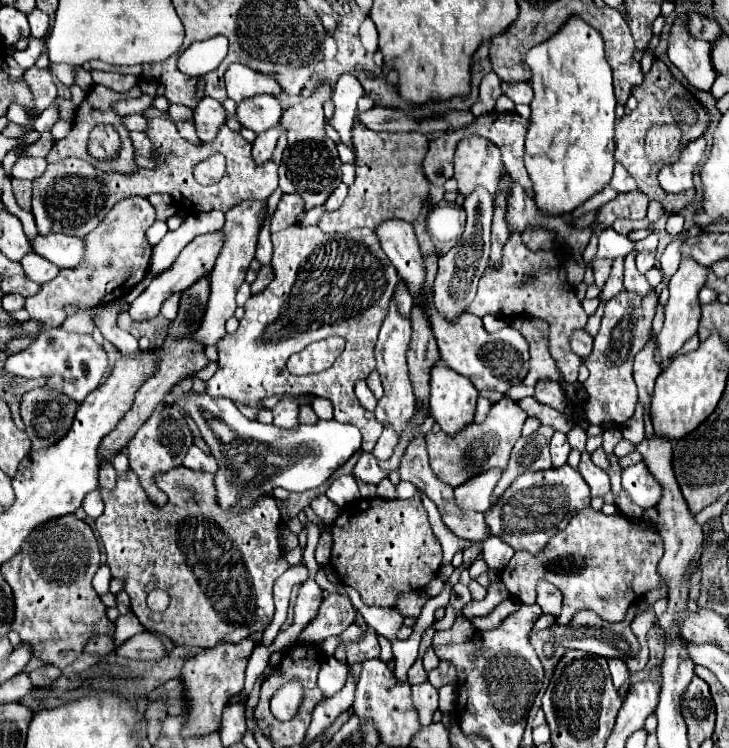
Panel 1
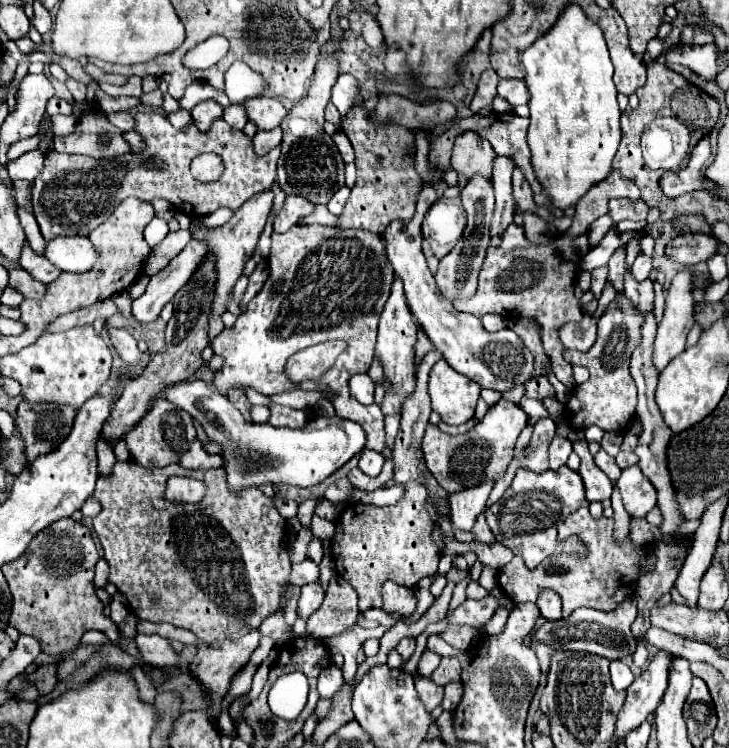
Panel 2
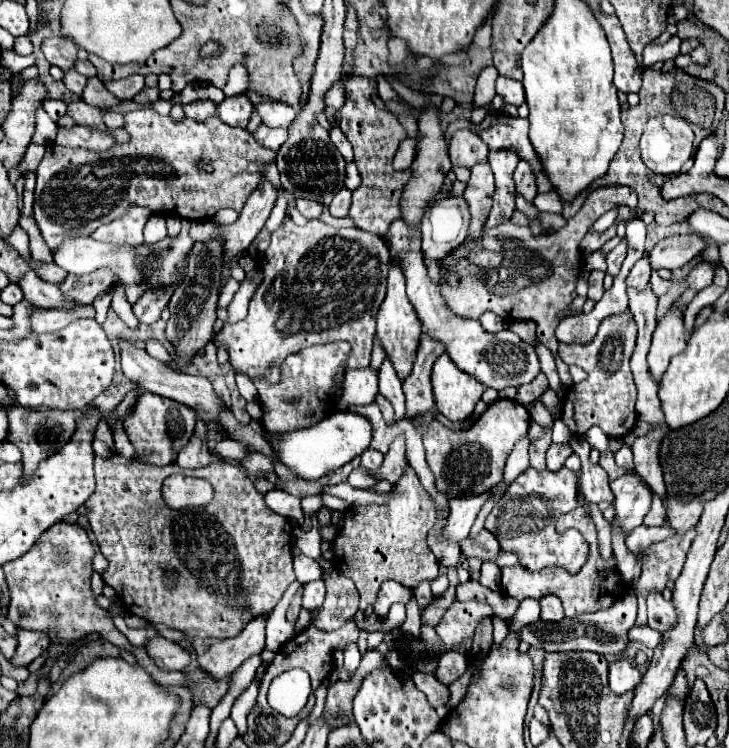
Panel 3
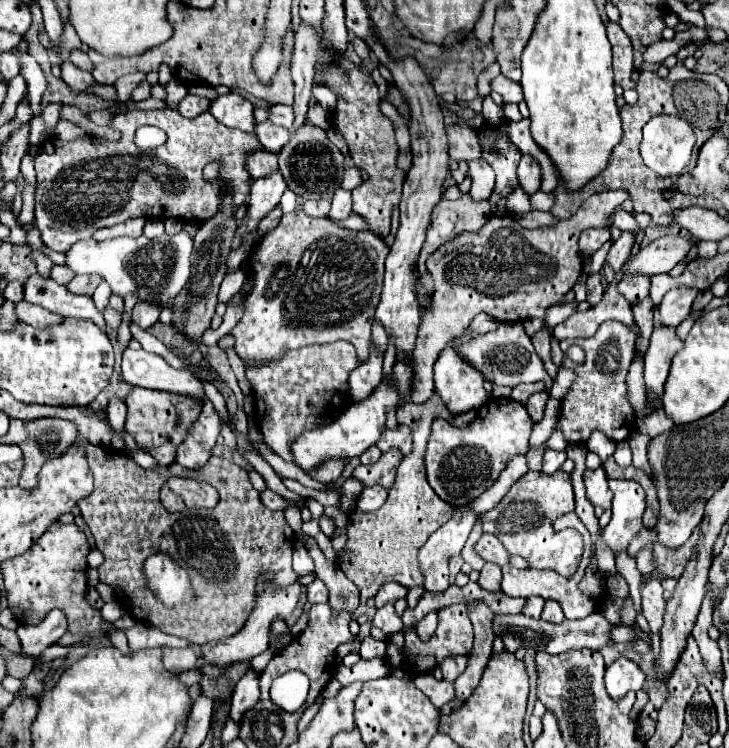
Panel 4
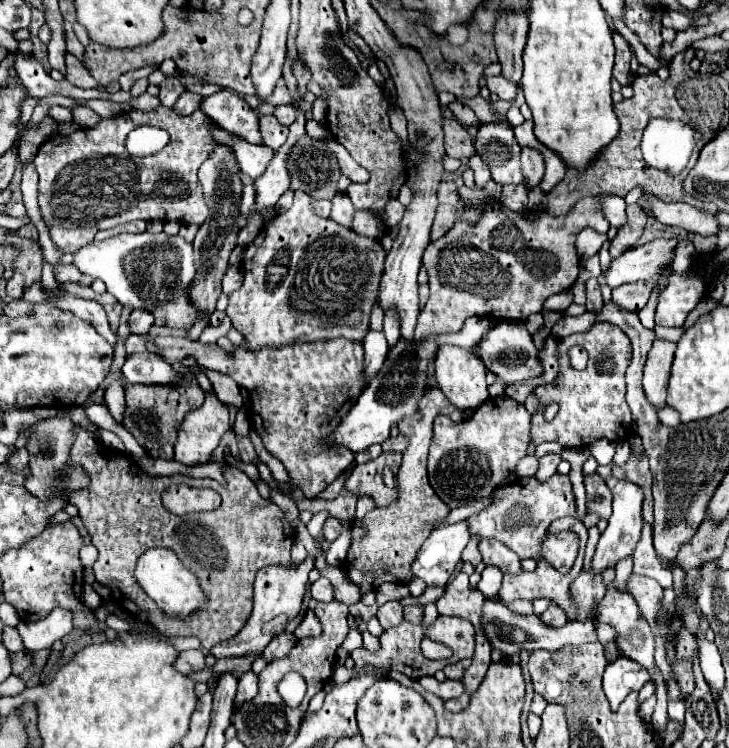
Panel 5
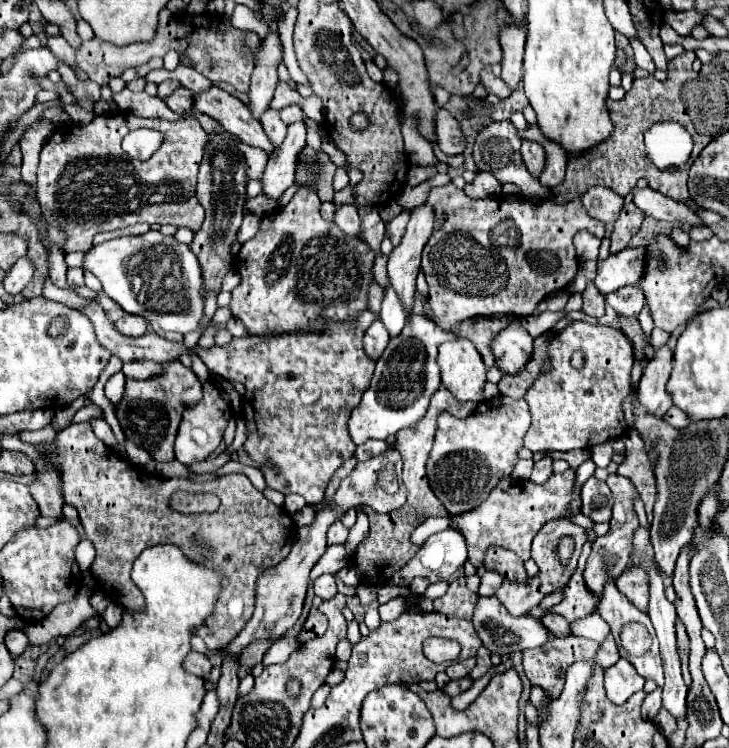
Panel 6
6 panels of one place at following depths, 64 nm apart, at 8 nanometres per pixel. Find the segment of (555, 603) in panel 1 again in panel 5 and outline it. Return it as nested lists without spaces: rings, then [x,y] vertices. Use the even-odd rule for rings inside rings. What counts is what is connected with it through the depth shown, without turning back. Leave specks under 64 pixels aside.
[[[550,604],[548,610],[540,618],[544,620],[544,624],[552,624],[556,628],[560,628],[560,626],[564,626],[568,622],[566,616],[564,616],[564,612],[562,612],[562,608],[558,608],[556,604]]]

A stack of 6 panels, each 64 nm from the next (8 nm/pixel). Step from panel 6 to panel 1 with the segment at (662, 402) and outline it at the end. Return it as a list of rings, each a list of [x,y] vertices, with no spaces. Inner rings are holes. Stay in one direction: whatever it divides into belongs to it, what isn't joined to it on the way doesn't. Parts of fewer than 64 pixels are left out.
[[[684,258],[680,262],[678,272],[672,276],[672,280],[670,280],[670,300],[668,300],[668,306],[666,306],[666,320],[664,320],[664,328],[660,332],[662,360],[666,360],[674,352],[678,352],[682,348],[682,344],[698,332],[698,324],[700,324],[698,292],[702,290],[704,282],[706,282],[706,276],[708,276],[708,268],[702,266],[702,264],[696,264],[696,260],[692,260],[692,258]]]

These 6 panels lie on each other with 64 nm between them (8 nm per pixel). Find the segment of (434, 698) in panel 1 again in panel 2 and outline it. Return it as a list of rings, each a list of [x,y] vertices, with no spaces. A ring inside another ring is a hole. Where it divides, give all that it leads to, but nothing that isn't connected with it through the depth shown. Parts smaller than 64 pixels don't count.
[[[418,678],[416,692],[418,692],[418,698],[424,704],[426,712],[432,712],[436,706],[440,706],[442,696],[444,696],[444,688],[438,684],[432,684],[430,678]]]

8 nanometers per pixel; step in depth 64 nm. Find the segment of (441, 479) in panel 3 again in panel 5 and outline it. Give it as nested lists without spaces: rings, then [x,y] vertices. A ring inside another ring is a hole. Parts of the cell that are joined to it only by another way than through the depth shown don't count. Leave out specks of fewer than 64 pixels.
[[[508,396],[488,398],[470,420],[466,422],[452,422],[448,416],[436,416],[434,420],[434,438],[430,444],[428,454],[428,478],[434,492],[444,500],[450,508],[458,508],[464,504],[470,504],[474,500],[480,500],[488,496],[502,480],[512,472],[520,458],[526,456],[526,448],[530,444],[530,414],[524,408],[524,404],[518,404],[516,400]]]

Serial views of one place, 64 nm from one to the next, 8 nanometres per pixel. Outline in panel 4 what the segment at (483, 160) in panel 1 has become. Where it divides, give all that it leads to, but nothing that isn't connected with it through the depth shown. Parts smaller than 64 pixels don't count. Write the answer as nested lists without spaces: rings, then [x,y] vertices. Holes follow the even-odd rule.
[[[460,124],[448,126],[446,134],[450,140],[450,158],[452,160],[470,162],[470,160],[476,160],[482,156],[478,132],[472,130],[470,126],[460,126]]]

